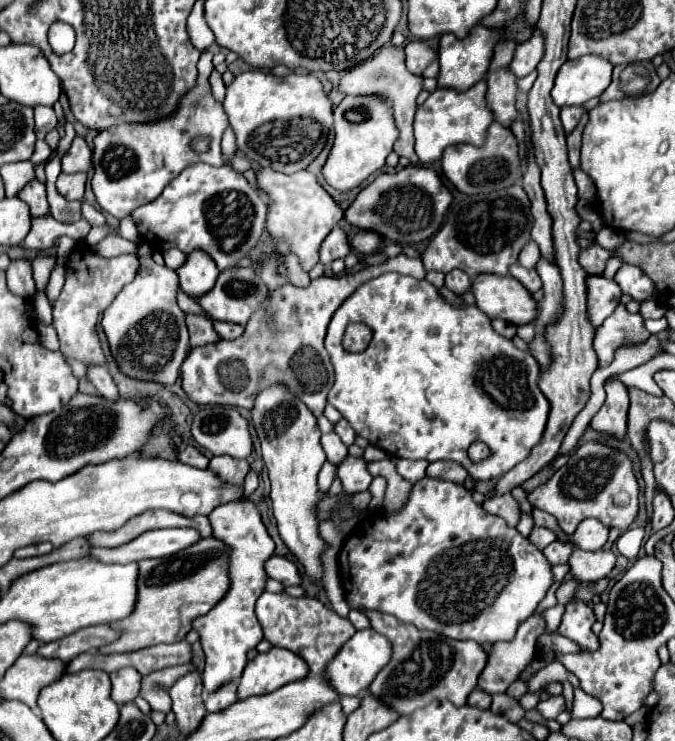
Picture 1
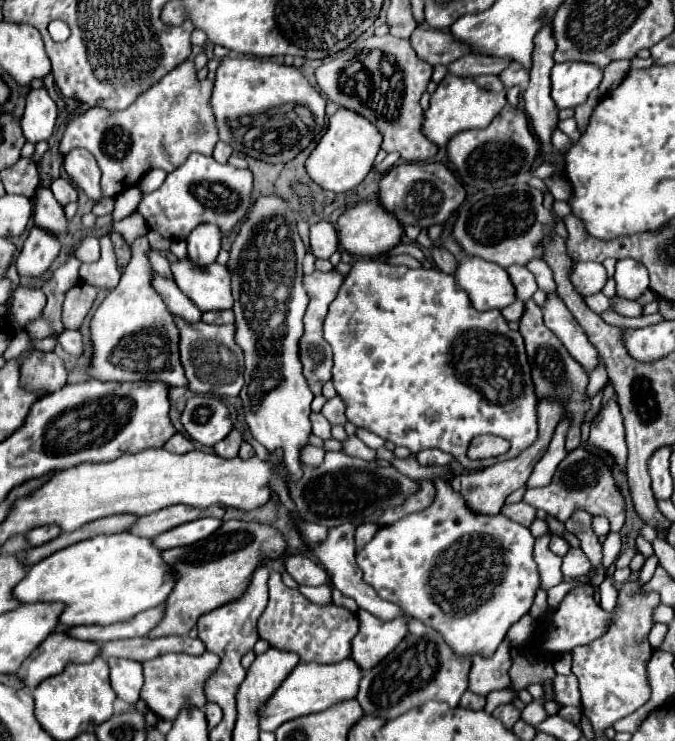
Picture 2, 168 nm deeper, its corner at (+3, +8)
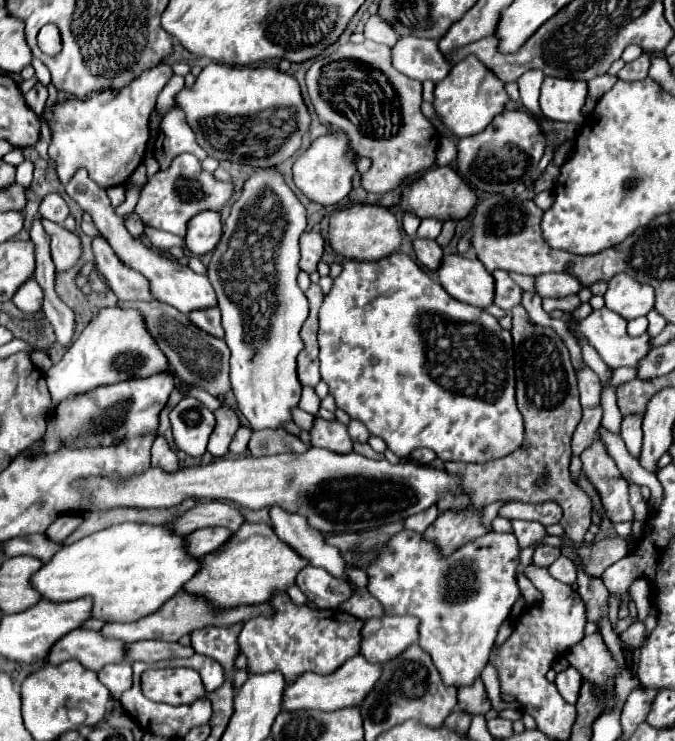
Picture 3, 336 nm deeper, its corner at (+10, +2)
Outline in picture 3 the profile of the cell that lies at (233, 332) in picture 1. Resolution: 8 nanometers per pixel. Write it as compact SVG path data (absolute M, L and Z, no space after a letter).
M208 307L208 309L196 309L188 313L190 321L200 327L202 331L208 331L208 335L216 335L216 337L224 337L224 329L220 325L220 311L218 307Z

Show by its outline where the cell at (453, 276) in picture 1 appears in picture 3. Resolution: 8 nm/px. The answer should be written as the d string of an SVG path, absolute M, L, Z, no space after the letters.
M414 237L412 239L412 245L414 245L414 251L416 251L416 257L422 265L426 265L428 269L436 271L440 267L440 261L442 261L442 247L432 241L432 239L418 239Z

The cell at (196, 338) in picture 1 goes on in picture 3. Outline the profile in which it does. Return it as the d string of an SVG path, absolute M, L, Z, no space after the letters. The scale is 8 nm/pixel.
M94 237L92 241L94 257L98 263L98 271L106 277L106 283L122 301L150 301L150 287L148 281L136 273L134 269L126 267L120 259L116 259L116 253L108 245L104 237Z

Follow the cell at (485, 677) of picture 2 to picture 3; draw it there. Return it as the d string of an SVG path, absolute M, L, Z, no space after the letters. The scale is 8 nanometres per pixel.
M476 679L470 687L458 689L458 709L468 711L468 715L484 715L490 711L490 701L480 679Z

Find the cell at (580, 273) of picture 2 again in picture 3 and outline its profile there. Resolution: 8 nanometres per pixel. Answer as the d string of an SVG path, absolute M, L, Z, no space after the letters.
M548 273L534 277L534 289L540 297L566 297L572 293L578 293L582 289L580 281L566 273Z

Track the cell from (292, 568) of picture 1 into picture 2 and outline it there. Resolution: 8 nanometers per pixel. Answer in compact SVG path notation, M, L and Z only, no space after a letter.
M283 555L285 571L299 583L299 585L323 585L327 583L327 573L311 559L303 555Z

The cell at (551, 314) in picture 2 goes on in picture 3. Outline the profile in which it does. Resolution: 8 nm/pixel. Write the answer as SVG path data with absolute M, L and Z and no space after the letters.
M586 365L578 371L578 389L580 389L582 407L600 407L602 383L600 383L598 375Z

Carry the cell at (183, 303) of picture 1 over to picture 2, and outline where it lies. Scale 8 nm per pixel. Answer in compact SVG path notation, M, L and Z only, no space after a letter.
M151 249L149 251L149 261L151 261L151 267L155 269L155 273L171 279L171 263L167 261L167 257L163 257L161 253L157 253L157 251Z

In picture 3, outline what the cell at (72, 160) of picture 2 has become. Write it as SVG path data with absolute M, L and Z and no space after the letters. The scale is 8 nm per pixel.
M82 169L78 171L72 181L66 185L66 193L86 211L92 215L92 221L96 225L96 229L100 231L100 235L104 235L104 239L110 243L110 247L114 249L116 257L126 263L128 267L132 267L134 271L138 271L140 275L144 275L150 283L150 291L152 291L152 297L158 299L158 301L164 301L172 307L176 307L178 311L182 313L190 313L194 309L206 309L206 307L216 307L216 295L214 295L214 289L208 281L206 275L198 275L194 273L190 267L184 267L180 265L178 261L166 257L164 253L160 253L158 249L152 249L150 245L146 245L144 241L132 237L128 233L128 229L124 227L124 219L120 215L114 213L114 207L110 205L110 199L106 195L106 189L98 187L90 177L88 173Z

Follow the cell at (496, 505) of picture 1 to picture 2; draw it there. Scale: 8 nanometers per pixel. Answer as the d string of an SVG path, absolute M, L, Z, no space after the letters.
M523 501L511 503L511 505L503 505L501 513L507 515L509 519L513 519L513 521L525 525L525 527L529 527L531 521L535 519L535 509L531 505L527 505L527 503L523 503Z

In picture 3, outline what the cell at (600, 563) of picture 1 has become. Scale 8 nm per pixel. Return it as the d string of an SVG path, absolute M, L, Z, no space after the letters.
M560 555L560 557L548 567L548 571L550 571L550 575L552 575L554 579L558 579L558 581L562 581L562 583L566 583L566 585L572 585L572 583L576 581L576 565L574 565L572 559L568 559L568 557L564 557L564 555Z

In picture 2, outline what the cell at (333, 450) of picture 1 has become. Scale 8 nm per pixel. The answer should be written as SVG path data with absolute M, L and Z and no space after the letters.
M311 413L311 423L313 423L313 435L321 437L323 441L331 439L331 425L329 425L329 421L323 415Z

